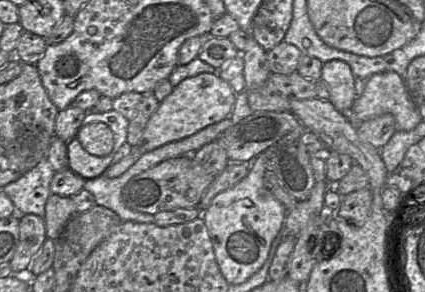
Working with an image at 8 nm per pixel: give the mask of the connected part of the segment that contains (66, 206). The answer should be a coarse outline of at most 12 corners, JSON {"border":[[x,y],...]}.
{"border":[[51,193],[45,205],[47,238],[57,240],[77,214],[71,196]]}

